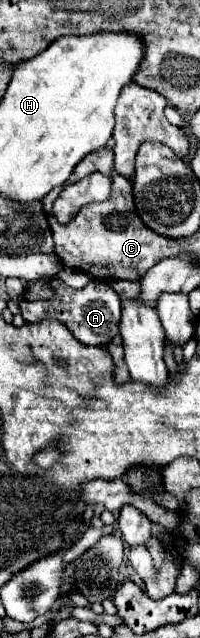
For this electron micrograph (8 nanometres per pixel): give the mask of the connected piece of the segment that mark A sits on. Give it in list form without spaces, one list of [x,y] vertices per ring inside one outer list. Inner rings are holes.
[[[55,277],[49,281],[49,287],[53,291],[49,299],[41,299],[41,301],[23,299],[19,303],[23,319],[27,323],[35,323],[35,321],[55,317],[67,325],[67,329],[75,335],[75,339],[79,339],[85,345],[109,345],[113,341],[113,337],[119,333],[121,299],[107,283],[95,279],[89,285],[85,285],[83,289],[71,289],[61,279]]]

